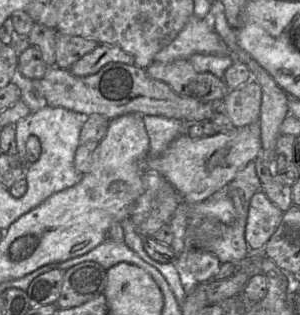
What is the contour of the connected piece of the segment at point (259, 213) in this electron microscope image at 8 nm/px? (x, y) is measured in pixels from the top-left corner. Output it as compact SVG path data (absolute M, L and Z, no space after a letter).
M257 192L250 201L245 239L251 252L262 252L273 233L281 222L283 212L263 192Z

